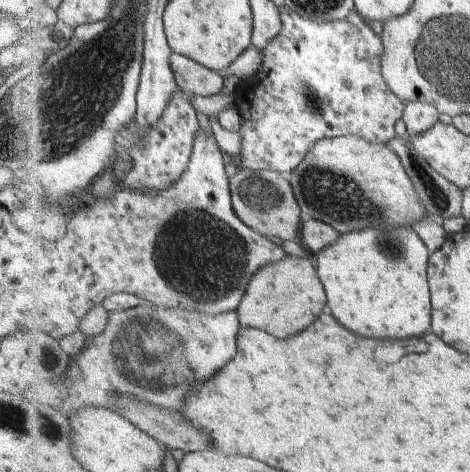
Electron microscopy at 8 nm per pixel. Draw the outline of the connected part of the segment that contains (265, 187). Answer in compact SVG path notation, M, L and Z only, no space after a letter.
M241 166L229 178L229 186L232 193L232 206L237 216L245 220L245 224L249 224L253 230L265 237L275 236L281 241L297 240L302 211L288 176L280 171L268 169L255 171Z

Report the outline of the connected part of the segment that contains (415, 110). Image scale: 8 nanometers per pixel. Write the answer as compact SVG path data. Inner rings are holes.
M419 100L405 103L405 106L402 120L406 124L408 137L424 134L439 122L440 112L435 104Z

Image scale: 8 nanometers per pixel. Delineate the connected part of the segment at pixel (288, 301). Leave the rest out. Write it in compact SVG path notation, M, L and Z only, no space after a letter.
M287 256L257 272L237 312L243 329L259 328L285 340L309 328L327 308L326 291L319 280L315 264L306 257Z

